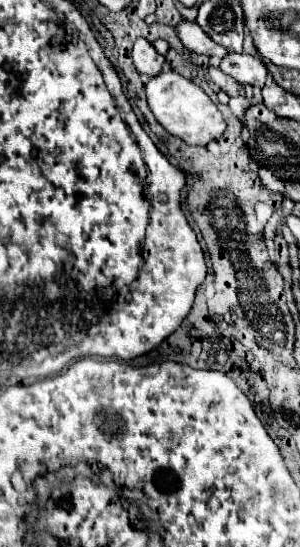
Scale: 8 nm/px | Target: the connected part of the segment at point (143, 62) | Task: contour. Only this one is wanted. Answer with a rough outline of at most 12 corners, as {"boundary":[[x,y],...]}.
{"boundary":[[147,39],[135,41],[131,57],[137,71],[159,75],[165,57]]}

